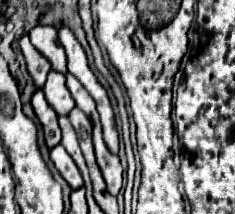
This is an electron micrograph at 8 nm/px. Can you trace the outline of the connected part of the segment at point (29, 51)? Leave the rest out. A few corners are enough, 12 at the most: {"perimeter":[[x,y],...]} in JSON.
{"perimeter":[[28,35],[20,39],[26,67],[36,87],[46,83],[50,63],[36,51]]}

